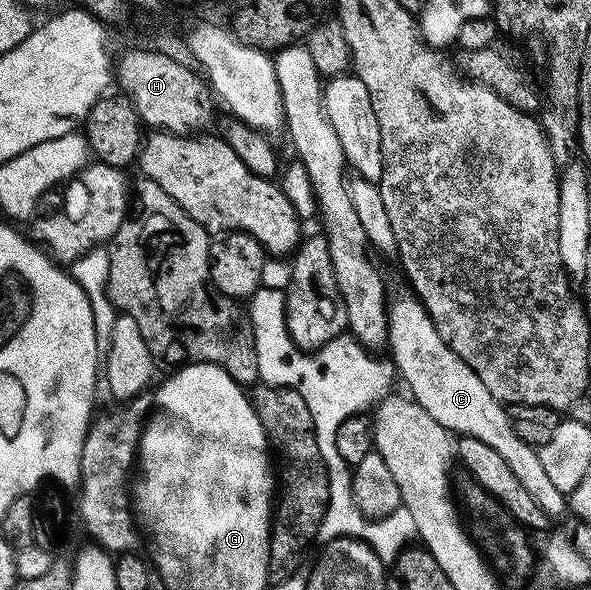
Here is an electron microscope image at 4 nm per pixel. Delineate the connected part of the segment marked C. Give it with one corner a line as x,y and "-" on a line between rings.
414,296
399,297
389,305
386,344
391,345
389,357
394,362
398,376
411,390
410,396
441,427
450,429
452,434
466,435
473,439
481,439
481,443
489,443
493,451
497,451
505,463
521,481
521,486
529,491
536,501
537,507
543,509
548,518
554,519
568,512
569,505
565,494
553,487
553,479
541,467
539,450
534,445
525,443
517,431
513,431
510,412
502,401
493,399
481,379
477,379
477,371
469,367
450,349
437,335
435,324
424,309
422,301

